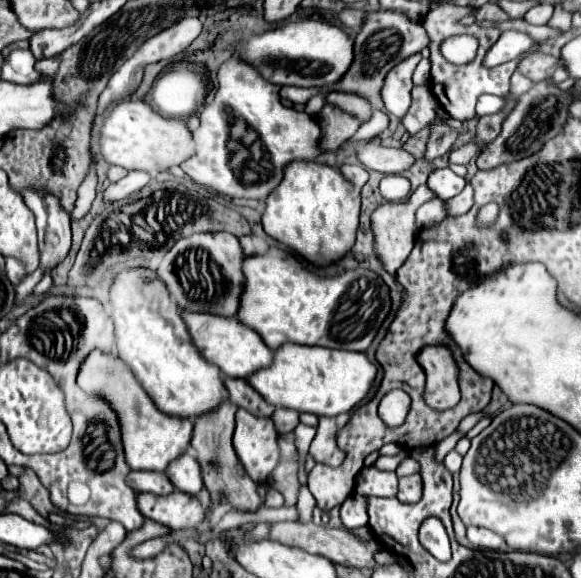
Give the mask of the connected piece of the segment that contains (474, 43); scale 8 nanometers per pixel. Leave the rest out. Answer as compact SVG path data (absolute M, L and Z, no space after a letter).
M453 35L441 43L441 55L453 65L467 65L477 55L479 41L471 35Z

